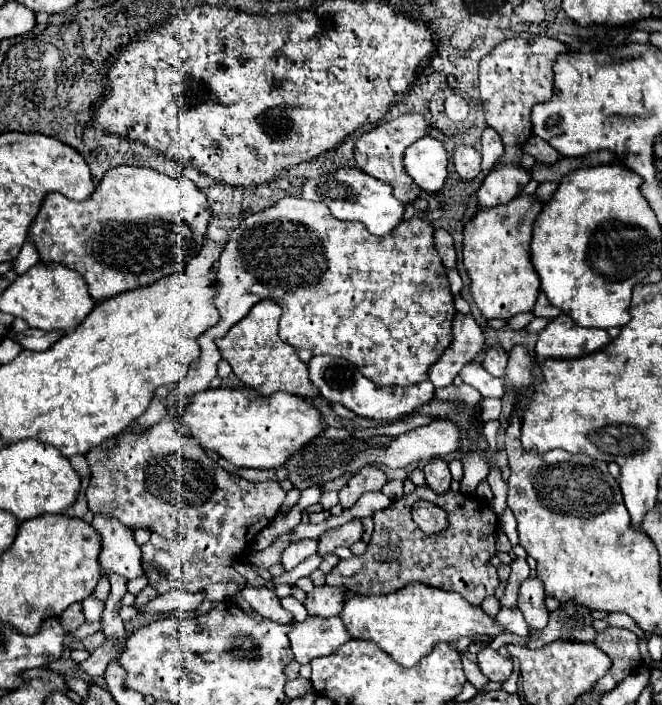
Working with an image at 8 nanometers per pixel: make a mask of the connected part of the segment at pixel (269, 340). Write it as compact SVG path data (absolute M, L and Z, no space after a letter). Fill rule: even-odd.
M261 300L251 308L251 312L231 326L229 334L221 340L215 340L223 360L227 360L233 368L233 374L249 388L253 388L261 396L269 396L273 392L289 392L303 398L319 396L319 390L311 384L307 366L299 360L293 346L285 344L277 336L277 326L281 318L281 308L275 300Z

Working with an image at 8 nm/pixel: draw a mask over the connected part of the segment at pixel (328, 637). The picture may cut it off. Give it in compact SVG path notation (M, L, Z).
M339 616L307 618L293 624L295 628L289 632L289 640L295 660L301 664L307 664L319 656L333 654L341 644L351 640L351 634Z

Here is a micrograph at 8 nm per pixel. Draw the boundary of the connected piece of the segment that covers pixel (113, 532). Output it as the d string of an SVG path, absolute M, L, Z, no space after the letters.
M95 514L91 526L101 534L101 554L99 564L103 572L115 572L127 580L139 578L141 568L141 548L137 546L133 532L119 520Z

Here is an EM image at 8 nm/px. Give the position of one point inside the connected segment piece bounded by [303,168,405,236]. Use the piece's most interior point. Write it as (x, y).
(351, 194)

